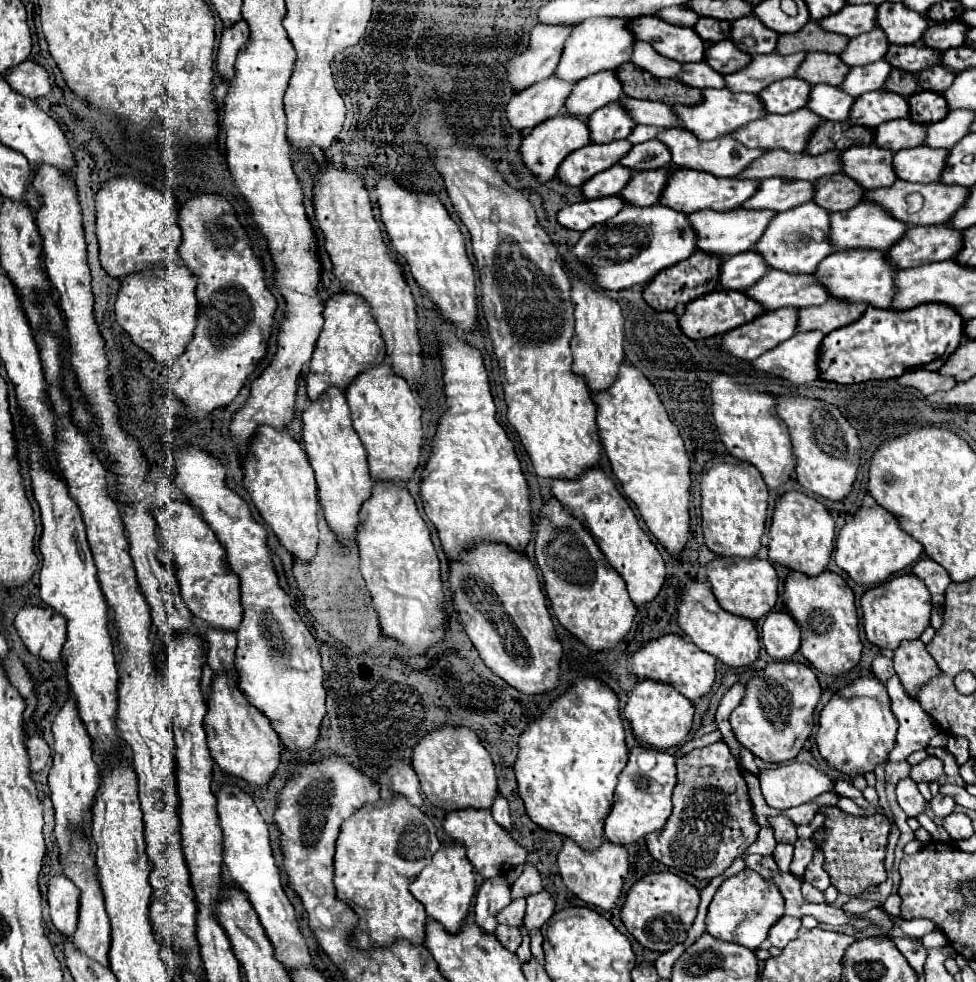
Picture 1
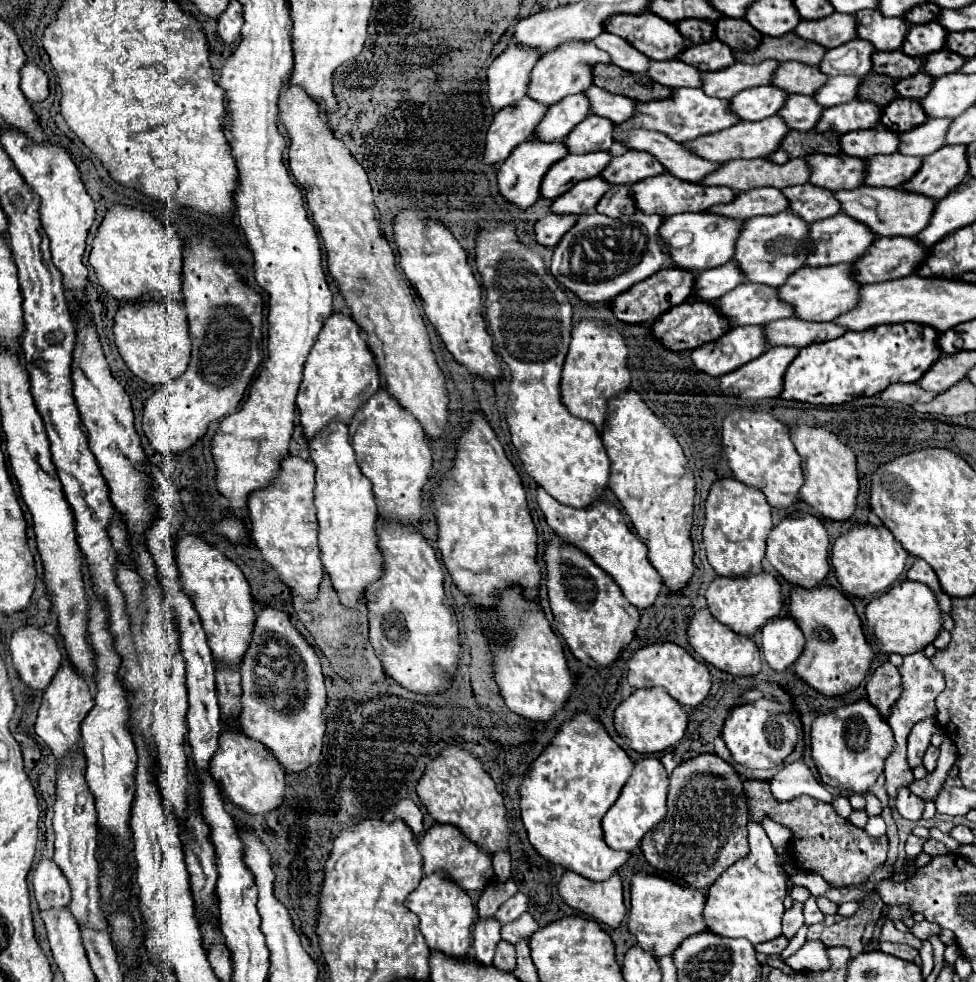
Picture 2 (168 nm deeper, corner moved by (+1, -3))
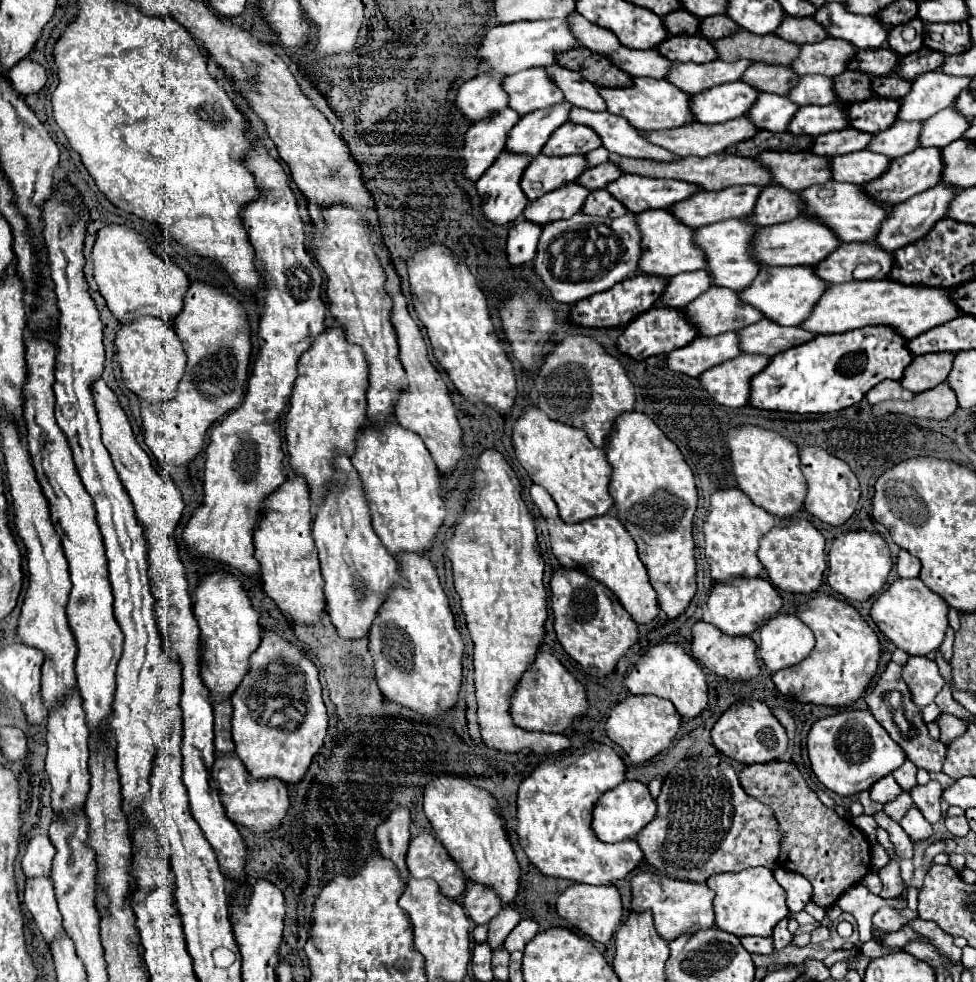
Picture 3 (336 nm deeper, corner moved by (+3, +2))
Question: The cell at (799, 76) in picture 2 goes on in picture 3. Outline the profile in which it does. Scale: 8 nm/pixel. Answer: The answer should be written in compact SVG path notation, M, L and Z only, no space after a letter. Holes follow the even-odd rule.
M754 63L744 71L742 81L762 93L786 95L786 91L790 91L790 87L794 87L794 83L798 81L798 75L794 75L794 71L790 71L788 65Z

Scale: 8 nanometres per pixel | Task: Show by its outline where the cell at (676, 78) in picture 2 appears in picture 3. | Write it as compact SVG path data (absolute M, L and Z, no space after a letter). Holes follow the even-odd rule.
M618 47L618 51L610 53L608 59L622 71L626 71L632 77L654 77L664 79L666 71L670 69L670 61L662 55L654 53L654 49L638 51L638 49L626 49Z

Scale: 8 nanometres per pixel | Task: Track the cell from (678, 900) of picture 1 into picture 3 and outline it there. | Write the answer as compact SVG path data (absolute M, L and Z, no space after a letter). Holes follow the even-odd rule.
M648 871L632 877L632 909L652 911L654 927L658 935L666 941L674 941L684 933L694 933L694 931L714 927L716 923L714 923L712 899L714 899L714 891L710 891L706 885L700 885L700 883L668 879Z

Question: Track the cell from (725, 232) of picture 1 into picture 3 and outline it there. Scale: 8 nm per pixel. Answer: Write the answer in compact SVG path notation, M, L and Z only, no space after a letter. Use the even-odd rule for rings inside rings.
M664 209L642 211L636 215L636 225L640 231L640 245L642 245L642 255L638 259L638 273L658 275L668 279L684 271L698 271L706 267L704 263L706 257L702 255L702 251L698 251L698 247L694 247L692 241L694 229L682 227L682 223L678 223L674 215L670 215L668 211Z

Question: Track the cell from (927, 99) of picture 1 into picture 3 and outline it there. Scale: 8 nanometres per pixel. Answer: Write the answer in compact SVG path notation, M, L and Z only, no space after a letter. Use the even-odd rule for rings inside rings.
M866 99L846 105L848 127L854 127L864 133L878 133L890 127L898 115L898 101L894 99Z

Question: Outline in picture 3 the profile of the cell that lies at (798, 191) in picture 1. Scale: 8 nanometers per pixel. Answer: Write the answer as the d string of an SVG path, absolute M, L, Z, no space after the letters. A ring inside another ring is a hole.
M734 185L720 191L698 191L688 199L672 203L668 211L686 227L698 229L724 219L740 219L750 215L754 209L754 199L758 199L760 187Z

